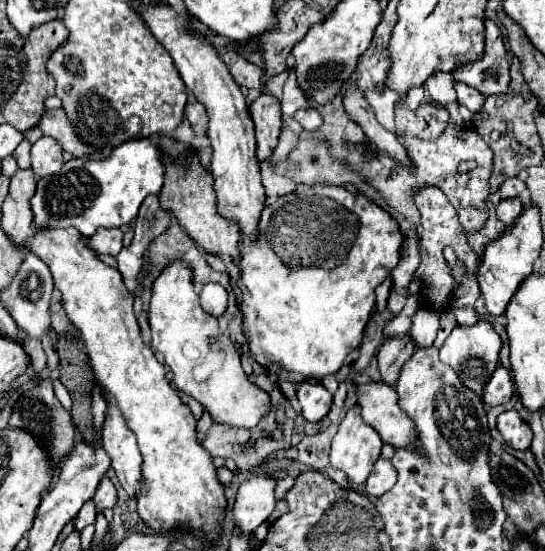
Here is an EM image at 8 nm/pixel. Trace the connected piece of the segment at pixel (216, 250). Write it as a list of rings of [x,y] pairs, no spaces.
[[[167,136],[161,138],[159,144],[163,148],[163,162],[165,162],[165,184],[159,192],[161,206],[171,210],[177,216],[183,230],[203,252],[213,254],[213,256],[227,256],[231,260],[235,260],[235,258],[241,260],[239,228],[235,222],[229,222],[217,214],[213,178],[207,170],[203,170],[197,154],[193,150],[189,150],[183,142],[167,138]]]

